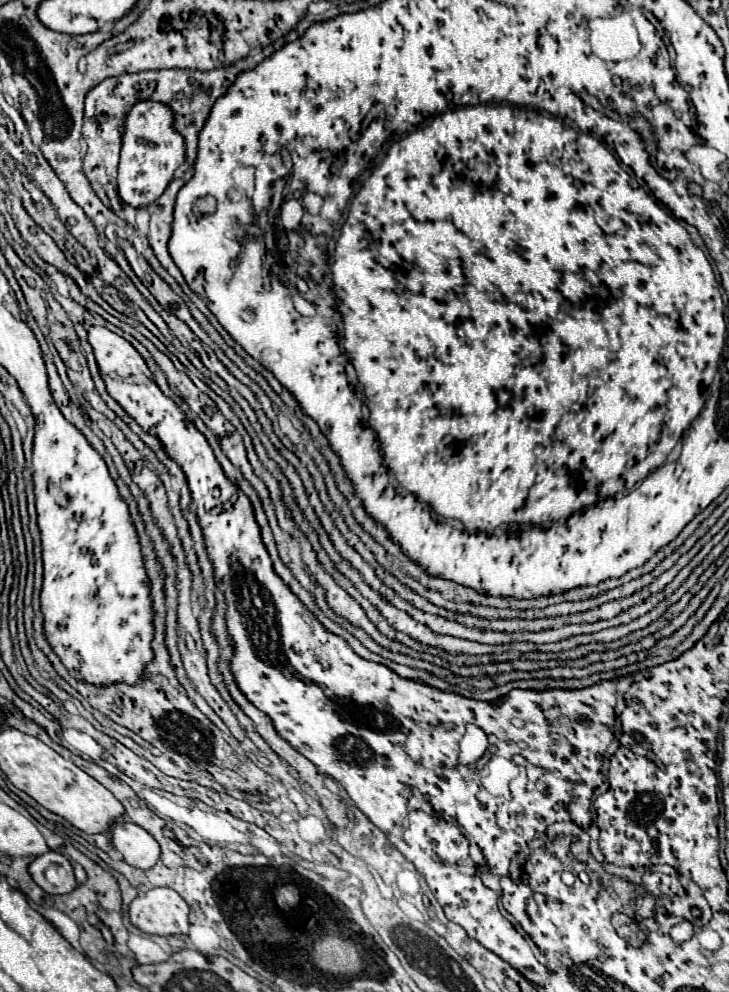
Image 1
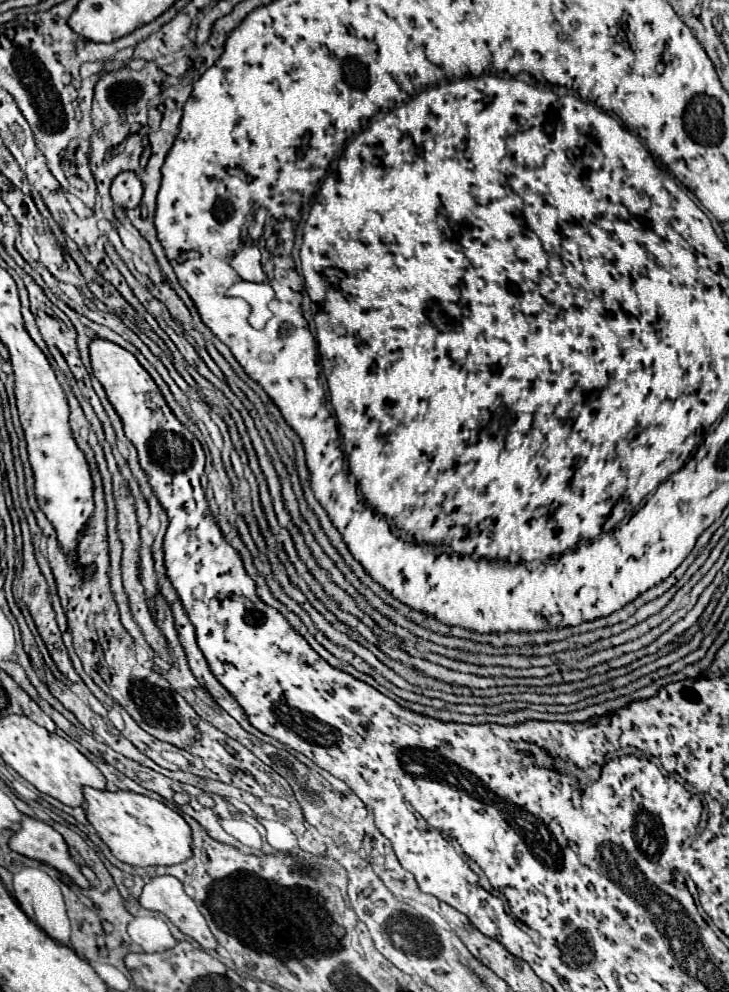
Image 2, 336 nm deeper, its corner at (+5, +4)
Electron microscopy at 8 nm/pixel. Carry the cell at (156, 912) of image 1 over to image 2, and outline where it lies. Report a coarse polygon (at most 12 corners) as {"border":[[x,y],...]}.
{"border":[[154,877],[138,901],[204,949],[216,937],[176,877]]}

